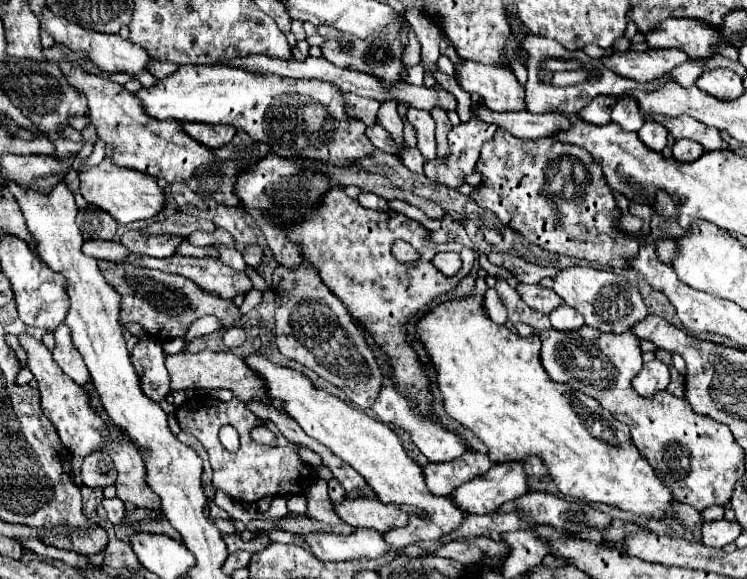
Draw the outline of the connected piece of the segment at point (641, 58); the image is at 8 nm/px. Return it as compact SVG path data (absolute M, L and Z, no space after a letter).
M651 48L647 52L611 52L609 56L603 56L601 62L609 70L615 70L615 74L623 78L631 78L635 82L653 82L669 74L675 66L687 62L687 54L675 48Z

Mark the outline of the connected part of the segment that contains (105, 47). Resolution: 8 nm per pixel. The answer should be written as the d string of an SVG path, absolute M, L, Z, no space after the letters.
M49 8L43 10L41 28L45 32L49 32L55 38L55 42L65 44L67 48L71 48L75 52L87 54L97 68L101 68L109 74L129 74L135 80L139 80L143 88L151 88L157 82L157 78L151 74L151 70L147 70L147 66L151 64L151 56L141 46L137 46L129 40L123 40L119 34L101 34L101 32L95 32L95 30L85 30L85 28L73 24L73 22L67 22L63 16L55 16Z

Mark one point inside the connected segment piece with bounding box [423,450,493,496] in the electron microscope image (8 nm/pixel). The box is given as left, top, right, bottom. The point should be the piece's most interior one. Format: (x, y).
(441, 478)

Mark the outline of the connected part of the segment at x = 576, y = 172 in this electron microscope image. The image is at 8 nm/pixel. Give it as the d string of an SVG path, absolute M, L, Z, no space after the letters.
M499 130L493 140L489 140L481 148L481 156L477 162L477 170L483 174L483 182L471 198L497 214L503 224L509 224L519 234L523 234L529 242L539 244L541 248L557 254L567 254L573 258L585 258L597 266L625 268L625 256L635 256L639 252L641 240L647 234L627 232L621 226L623 212L619 210L611 188L603 182L601 166L583 150L581 146L563 144L555 138L541 138L537 142L527 142L511 136L507 130Z

